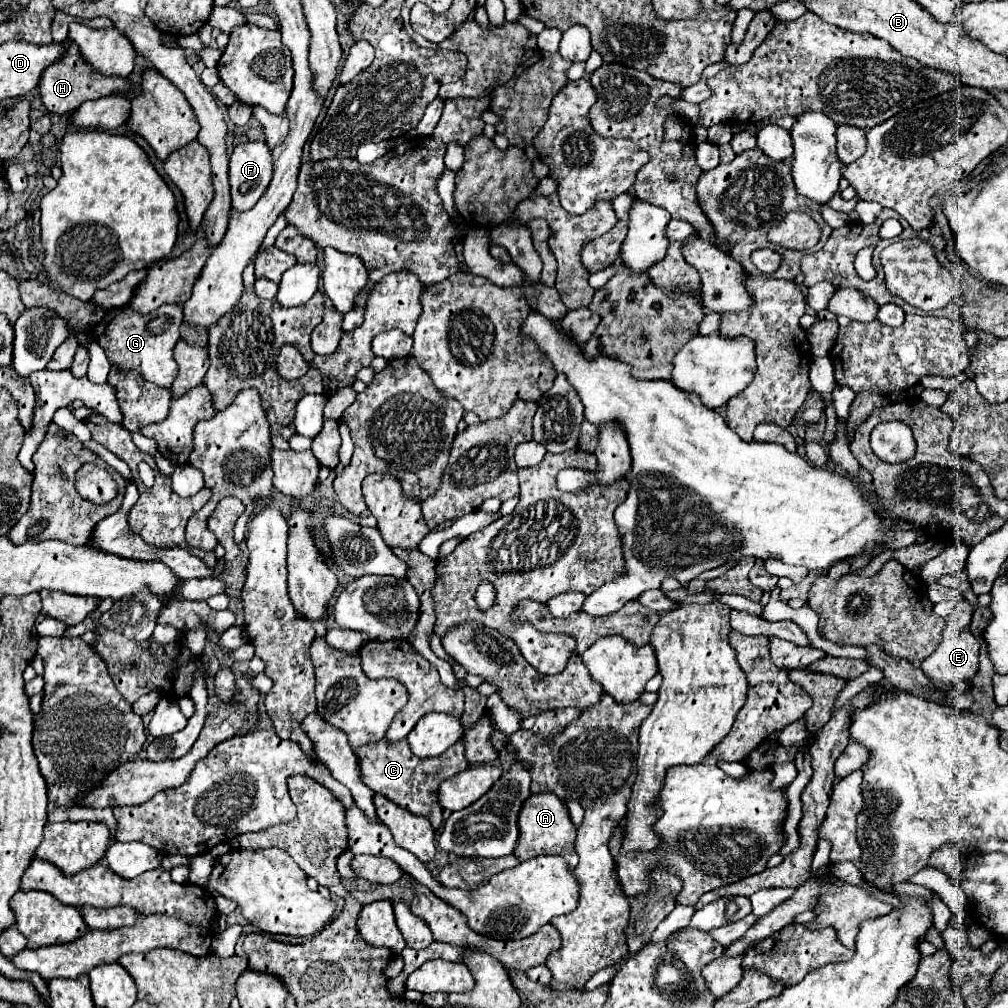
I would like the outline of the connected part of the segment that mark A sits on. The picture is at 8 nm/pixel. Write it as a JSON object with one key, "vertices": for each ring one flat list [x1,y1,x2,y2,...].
{"vertices":[[537,793,523,803,521,815,519,815,519,841,515,855,521,861,527,861,529,857,535,855,561,855,567,859,569,867,575,869,579,859,575,853,575,837,577,837,577,827,571,823,567,805,555,795,555,793]]}

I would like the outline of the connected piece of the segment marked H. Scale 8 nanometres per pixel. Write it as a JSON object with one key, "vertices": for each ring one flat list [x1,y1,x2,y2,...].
{"vertices":[[69,43,69,55,65,55,65,59,61,59,61,63,55,63,53,67,45,69,45,75,41,77,39,83,39,91,41,91,41,99,43,105,57,115,63,113,71,113,77,111,77,107,81,107,81,103,91,101,91,99,101,99,107,97,111,93,129,93,131,91,131,83,125,77,117,77,117,75,99,75,81,55,79,47,75,43]]}

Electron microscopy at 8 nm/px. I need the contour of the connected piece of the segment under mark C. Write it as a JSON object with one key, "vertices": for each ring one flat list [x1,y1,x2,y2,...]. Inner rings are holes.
{"vertices":[[381,739,381,741,367,743,359,749,355,749,355,757,357,757,357,763,359,763,361,781,371,791,385,795,387,799,391,799,393,803,405,807,407,811,411,811,415,815,427,817,433,823,435,831,439,831,441,825,443,825,443,809,437,803,439,783,457,775,457,773,461,773,463,769,467,769,461,741,457,741,453,747,449,747,439,757,419,759,411,753,407,739,401,739,401,741,395,741,395,743],[433,801,435,801,435,809,433,809],[431,813,433,813,433,817,429,817]]}

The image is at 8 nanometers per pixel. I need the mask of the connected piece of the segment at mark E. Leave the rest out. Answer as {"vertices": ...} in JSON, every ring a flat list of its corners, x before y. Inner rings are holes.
{"vertices":[[961,601,955,605,955,609,949,613,947,617,947,627,943,631,943,639,937,647,937,651,933,651,923,663,921,669,923,673,935,681,935,683,953,683,957,679,973,679,975,673,979,671,979,641,973,637,969,625,971,625,971,615,973,615,973,605,969,605,967,601]]}

